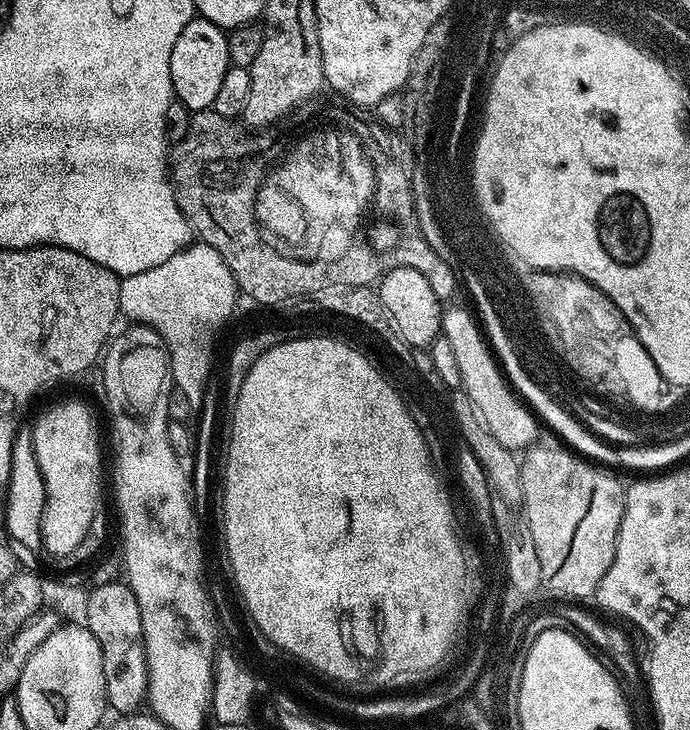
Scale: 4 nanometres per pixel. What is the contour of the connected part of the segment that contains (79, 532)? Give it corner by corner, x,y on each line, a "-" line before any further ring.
68,400
65,404
46,409
36,424
31,425
31,431
33,452
45,484
45,508
40,526
42,548
52,558
70,555
86,538
90,524
94,522
94,514
102,509
100,495
104,488
100,485
100,436
96,433
96,420
82,401

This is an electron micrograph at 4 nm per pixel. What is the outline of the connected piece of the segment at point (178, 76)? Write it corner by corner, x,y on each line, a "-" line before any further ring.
193,18
186,30
178,34
178,42
174,42
174,54
170,54
170,82
175,99
185,104
191,113
211,109
229,67
225,29
209,20

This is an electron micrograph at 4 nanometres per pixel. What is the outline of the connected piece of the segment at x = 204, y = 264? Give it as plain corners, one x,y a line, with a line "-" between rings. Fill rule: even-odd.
203,242
189,244
174,258
166,258
162,266
121,279
120,312
137,325
153,328
164,339
175,391
183,394
189,409
196,410
204,404
208,378
202,374
202,364
210,354
204,347
223,326
228,310
237,309
237,291
236,279
218,250

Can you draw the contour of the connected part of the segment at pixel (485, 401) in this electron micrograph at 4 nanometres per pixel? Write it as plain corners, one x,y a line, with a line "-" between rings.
452,308
449,312
447,309
442,316
442,335
446,338
446,342
450,342
450,350
454,350
454,358
458,362
460,388
472,407
476,409
476,415
480,417
489,434
498,438
502,446
513,450
521,450
520,448
524,447
527,449
537,443
536,420
531,412
533,409
522,402
521,397
513,389
513,393
508,389
501,365
477,317
469,312
464,308

